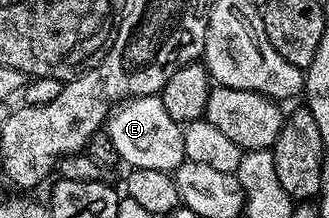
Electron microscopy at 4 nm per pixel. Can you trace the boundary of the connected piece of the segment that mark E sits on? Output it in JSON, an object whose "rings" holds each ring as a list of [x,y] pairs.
{"rings":[[[160,95],[124,99],[108,115],[105,129],[114,146],[115,155],[128,167],[137,170],[174,173],[186,161],[182,125],[175,122],[164,108]]]}

